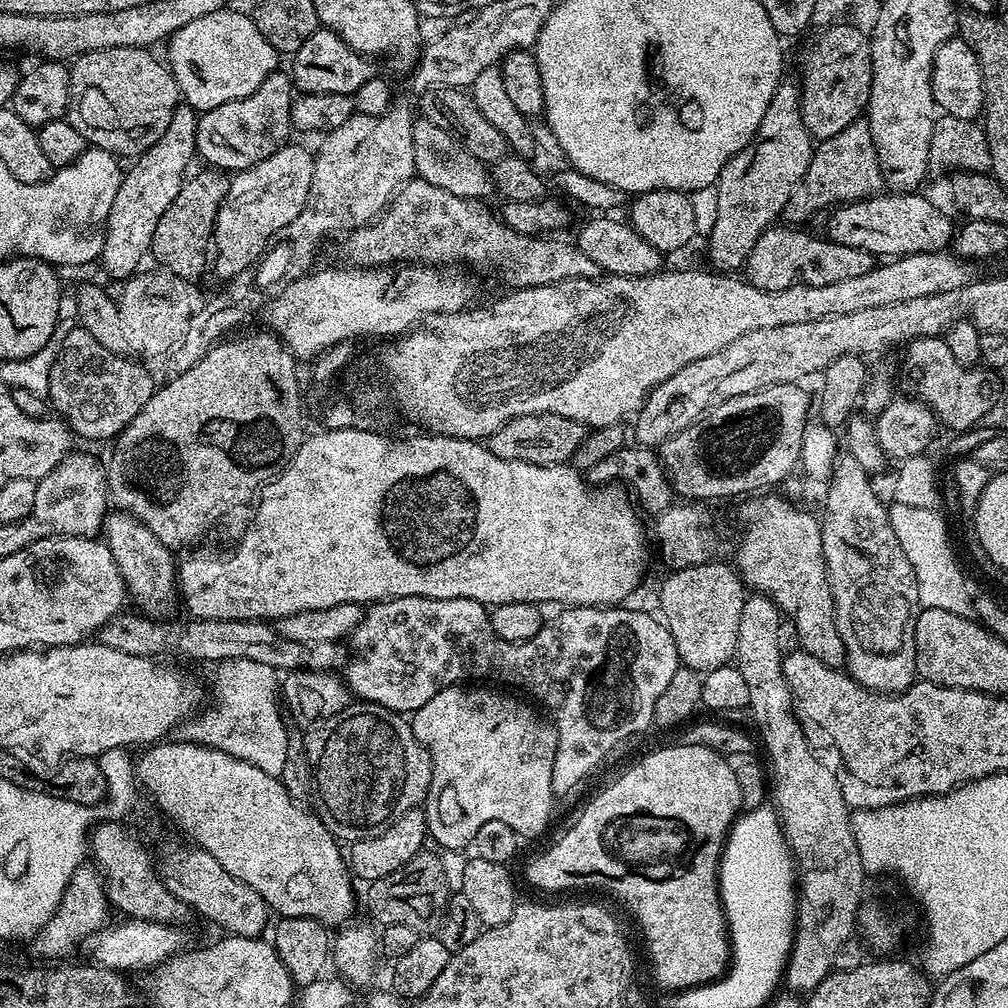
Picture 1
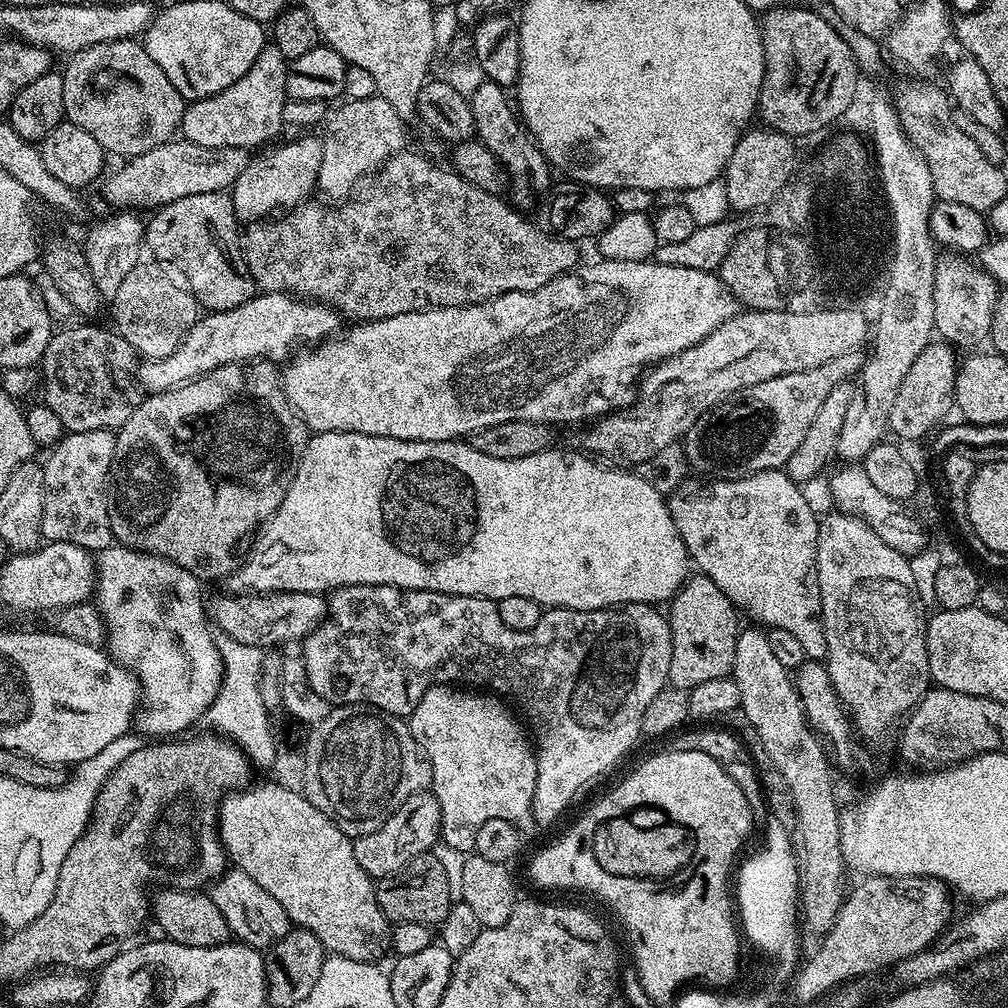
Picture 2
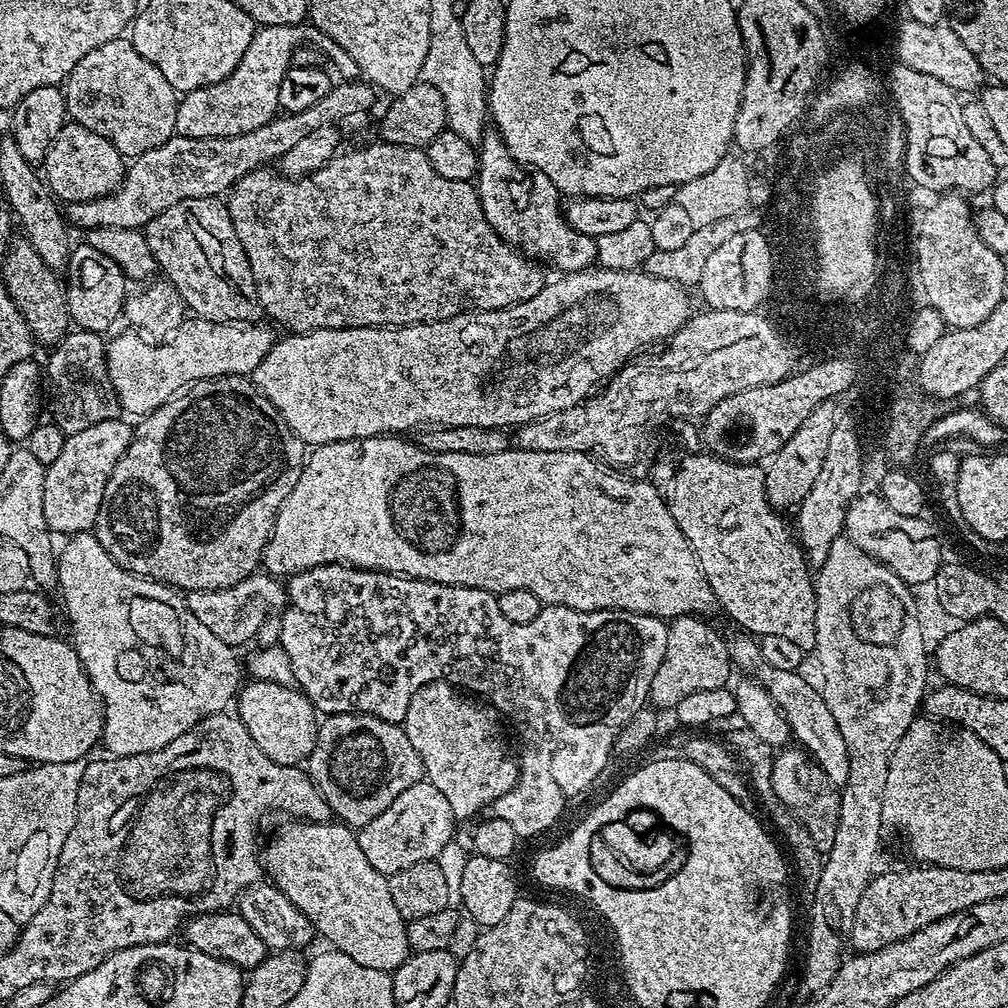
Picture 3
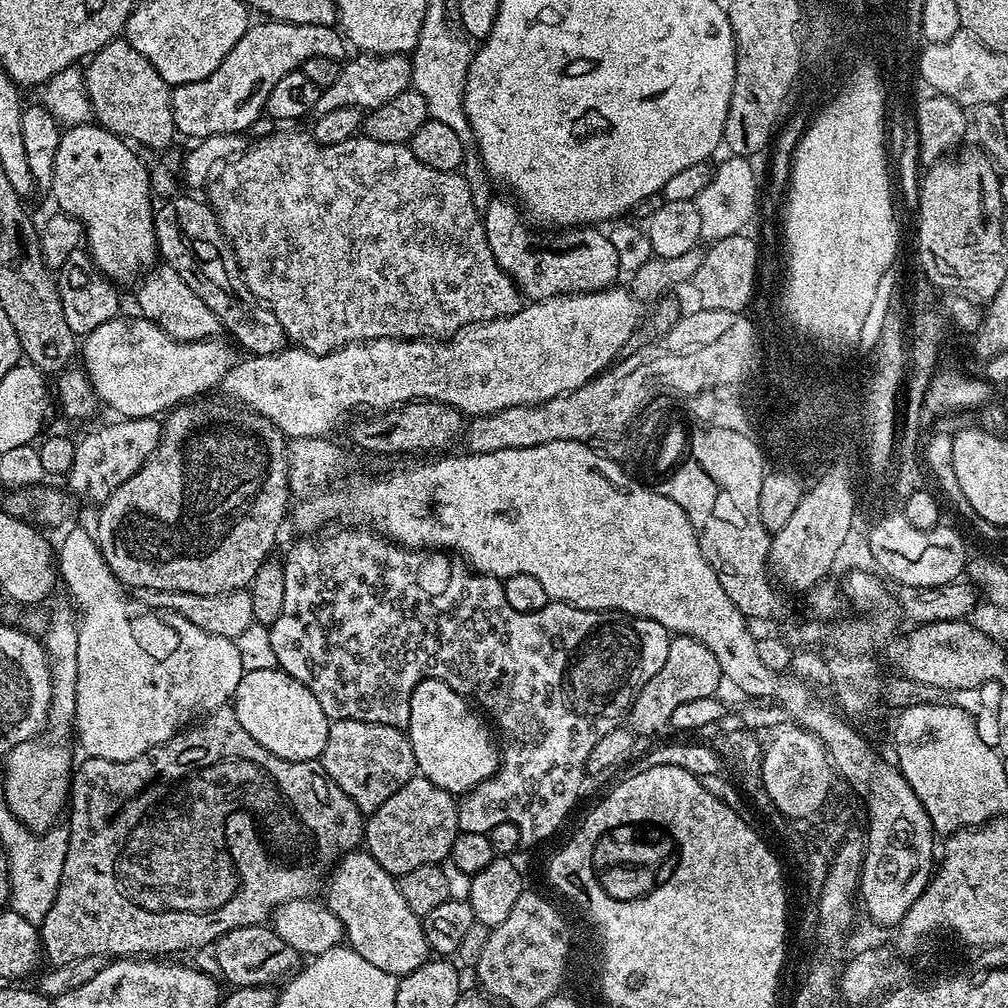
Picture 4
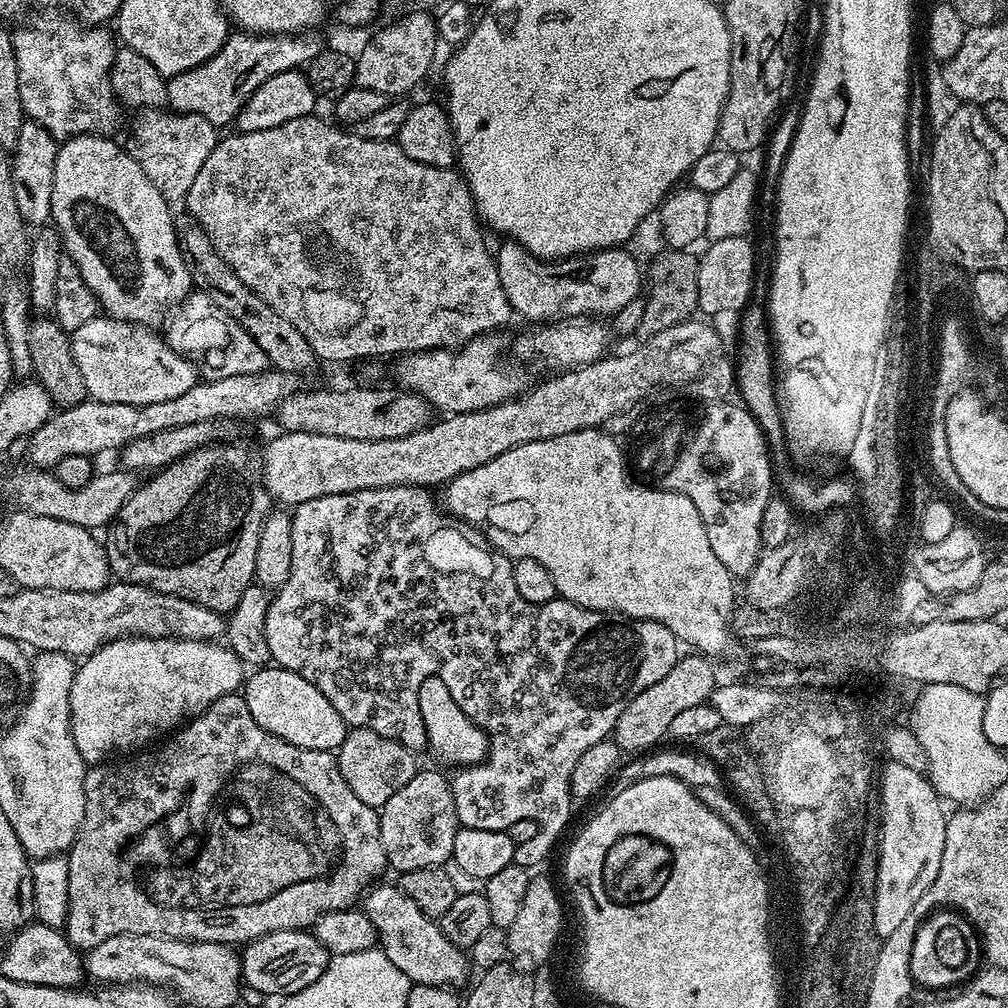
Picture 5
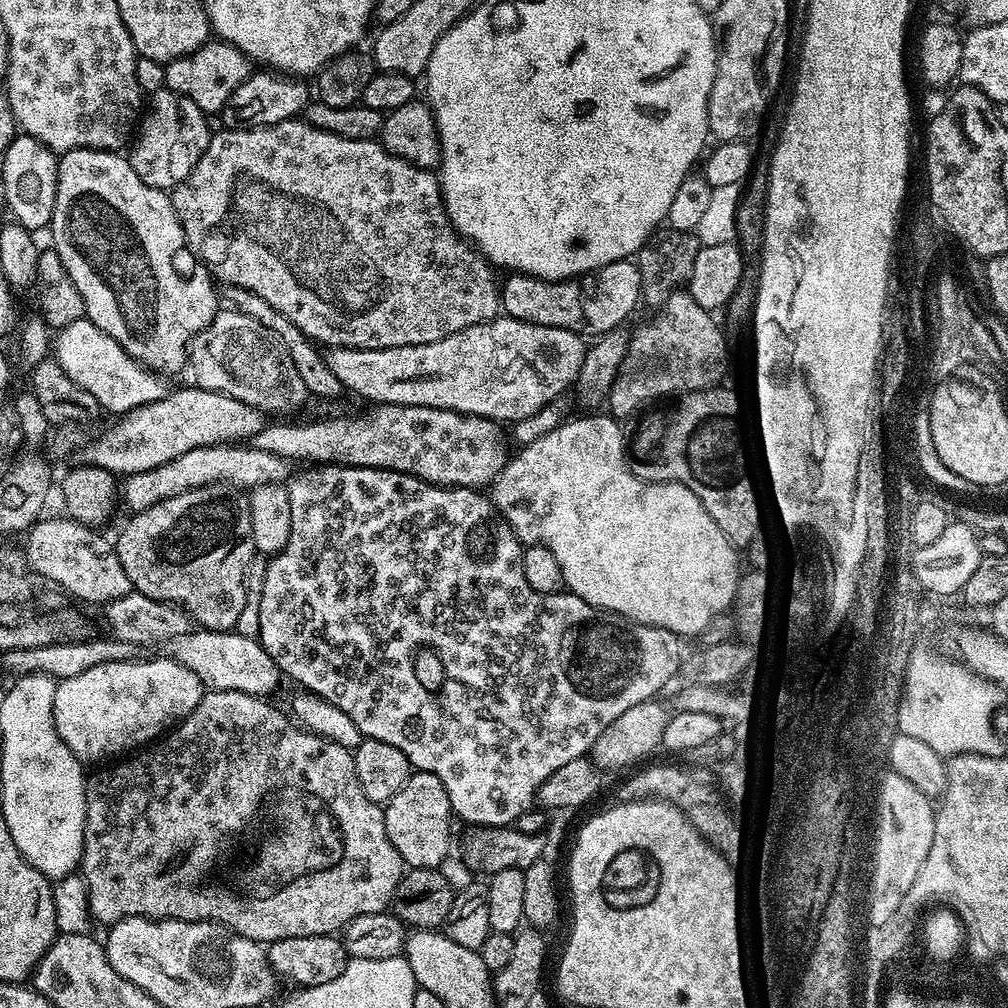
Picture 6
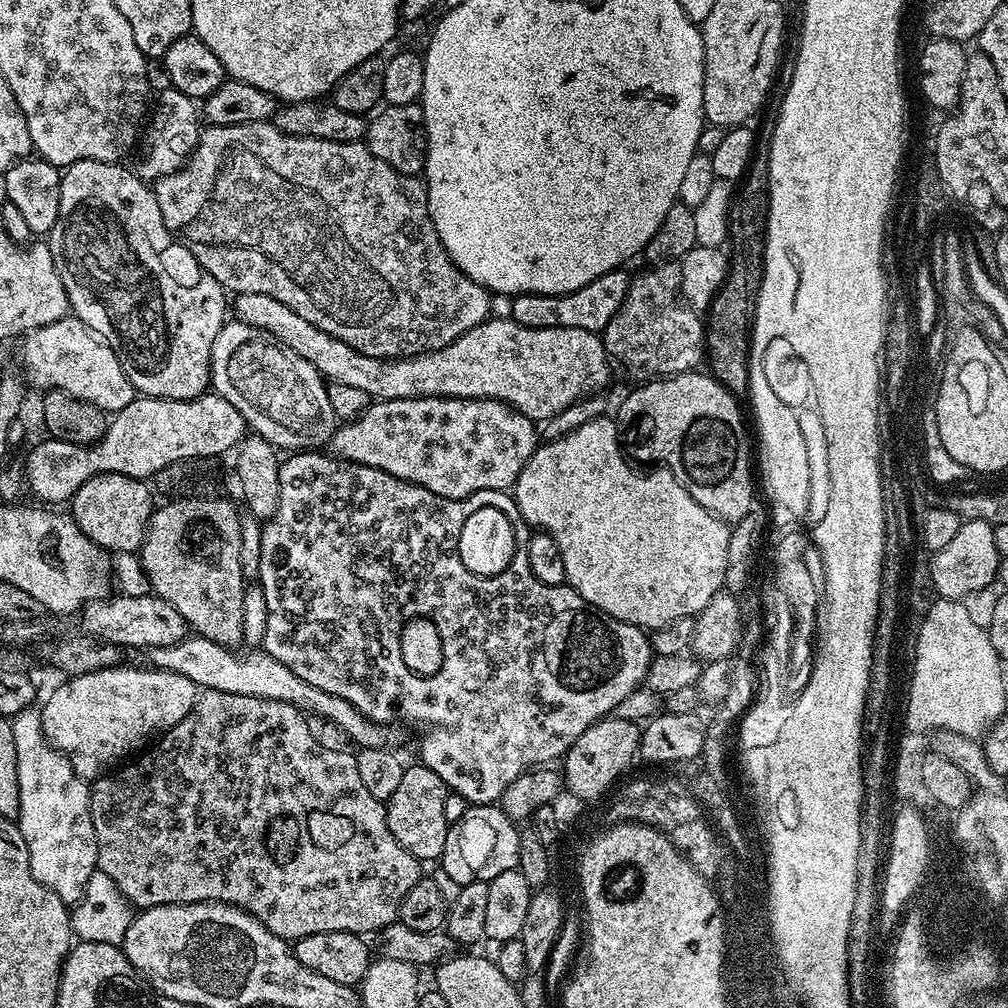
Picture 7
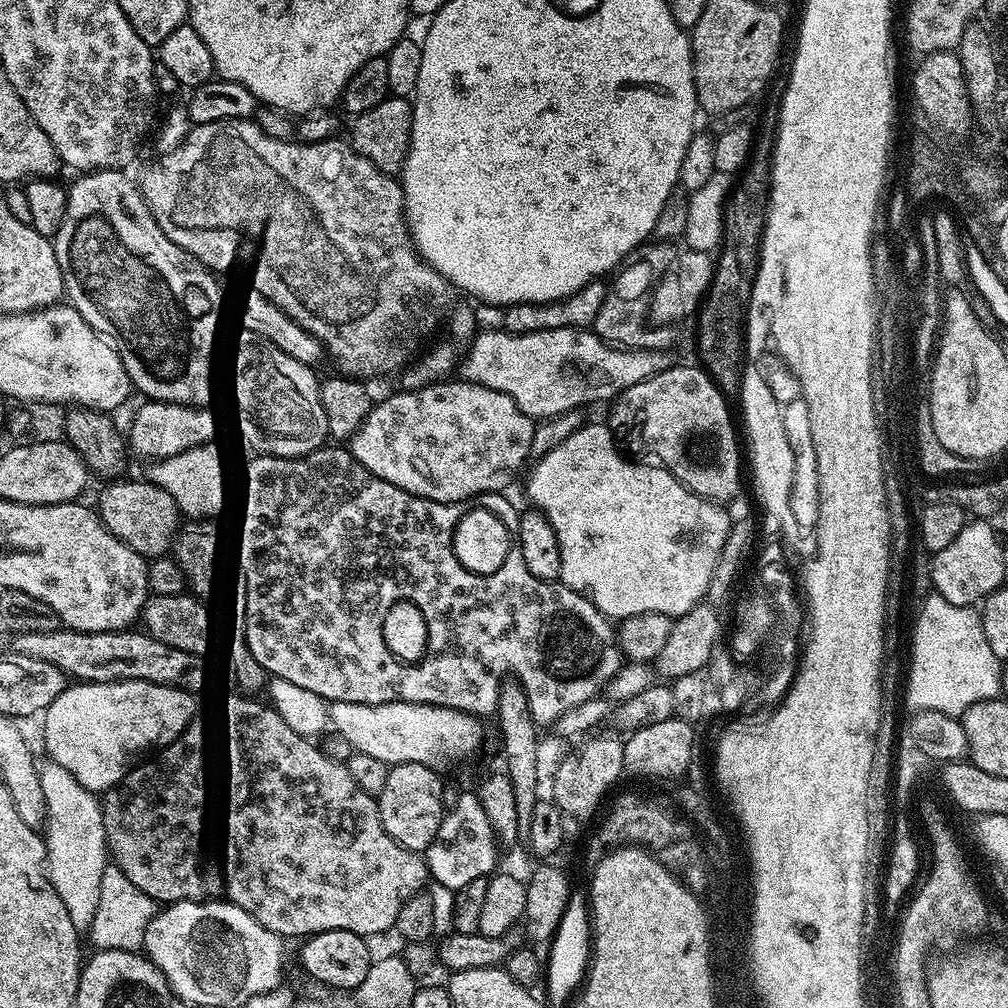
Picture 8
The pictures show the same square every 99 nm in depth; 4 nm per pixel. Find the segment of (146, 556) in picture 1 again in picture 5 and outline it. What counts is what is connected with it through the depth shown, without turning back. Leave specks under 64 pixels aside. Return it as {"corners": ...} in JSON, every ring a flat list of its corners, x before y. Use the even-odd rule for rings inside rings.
{"corners":[[145,636,111,640,77,667,76,676,72,680,70,714,74,746,78,746,78,754,82,754,85,762,104,762,115,757,112,756,115,752,128,754,133,750,143,749,153,743,151,740,155,736,179,729,192,717,201,716,218,698,235,693,245,676,245,665,231,648,220,642,166,638,151,640]]}

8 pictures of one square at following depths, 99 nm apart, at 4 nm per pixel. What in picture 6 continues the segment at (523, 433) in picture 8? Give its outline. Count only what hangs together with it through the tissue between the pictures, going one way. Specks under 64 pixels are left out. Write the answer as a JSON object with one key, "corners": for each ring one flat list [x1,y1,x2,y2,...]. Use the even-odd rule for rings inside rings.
{"corners":[[382,404,371,410,372,416,364,416,361,420,328,420,325,424,268,422,262,430,258,430,258,434,251,437,250,444,258,450,266,450,266,454,274,454,289,462,320,460,316,462,337,462,358,468,390,468,393,472,407,472,409,476,417,476,428,484,442,488,483,489,491,485,510,459,505,429,503,432,500,429,503,427,490,418,471,416,445,408,409,404]]}

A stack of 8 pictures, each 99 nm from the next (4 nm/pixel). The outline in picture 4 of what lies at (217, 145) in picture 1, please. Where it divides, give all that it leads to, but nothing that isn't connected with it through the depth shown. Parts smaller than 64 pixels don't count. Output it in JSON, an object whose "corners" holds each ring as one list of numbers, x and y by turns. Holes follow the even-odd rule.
{"corners":[[265,19,264,24,253,23,238,38,234,50,222,58,222,66,198,82,177,84,172,88,172,109,177,133,181,137,203,138,238,132,247,133,248,127,265,115,270,90,286,74,300,70,307,59,325,56,343,61,346,41,333,25,291,24]]}

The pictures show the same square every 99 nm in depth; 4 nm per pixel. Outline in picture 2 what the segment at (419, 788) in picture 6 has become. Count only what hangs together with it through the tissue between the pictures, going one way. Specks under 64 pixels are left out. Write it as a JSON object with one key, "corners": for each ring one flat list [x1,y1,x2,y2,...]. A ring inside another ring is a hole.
{"corners":[[425,790,406,798,406,802,402,802,378,830,355,837,352,845,358,866,362,866,368,876,379,878,406,866,415,856,431,853,440,839,440,807,431,791]]}

